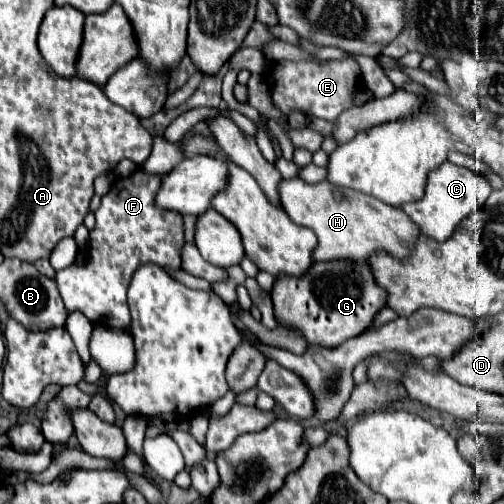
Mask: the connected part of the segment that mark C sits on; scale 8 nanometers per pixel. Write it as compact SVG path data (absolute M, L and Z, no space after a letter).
M446 161L438 169L428 173L422 199L412 201L412 203L402 203L400 209L414 221L414 225L420 229L422 235L432 237L436 241L446 241L454 233L454 229L470 213L474 213L474 209L484 205L484 201L490 193L492 193L492 187L482 175L476 175L474 171L470 171L466 167L458 167L458 165L452 165L450 161Z

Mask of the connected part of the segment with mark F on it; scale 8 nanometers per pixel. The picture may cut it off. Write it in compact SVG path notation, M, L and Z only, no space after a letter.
M138 169L136 173L118 179L102 197L96 215L96 227L90 233L84 265L70 265L56 273L56 285L68 313L80 311L98 325L130 331L130 311L126 303L126 289L130 277L146 261L160 267L180 269L178 253L184 245L182 217L178 213L162 213L154 209L154 193L162 177L150 177Z

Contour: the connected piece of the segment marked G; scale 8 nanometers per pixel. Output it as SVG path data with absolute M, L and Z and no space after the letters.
M314 261L302 277L278 275L272 287L272 303L278 321L300 331L308 343L334 347L364 333L378 311L386 307L386 289L382 289L368 261Z

